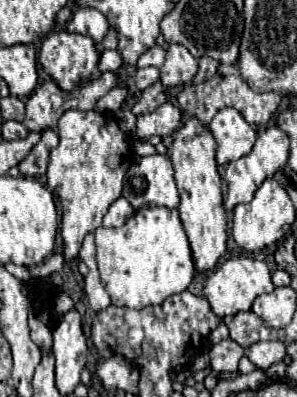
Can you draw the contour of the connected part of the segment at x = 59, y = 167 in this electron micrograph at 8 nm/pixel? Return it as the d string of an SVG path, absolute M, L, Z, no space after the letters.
M67 110L57 124L57 134L61 142L51 150L47 184L61 200L63 256L69 262L77 258L85 234L95 232L101 226L111 202L121 196L121 184L125 170L131 164L131 156L125 132L119 128L117 120L95 110Z

